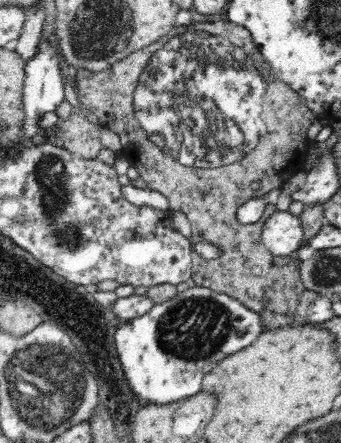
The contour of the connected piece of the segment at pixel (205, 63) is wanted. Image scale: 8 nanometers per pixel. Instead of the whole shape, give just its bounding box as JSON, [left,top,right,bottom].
[74,18,318,331]

